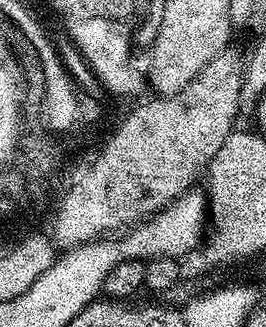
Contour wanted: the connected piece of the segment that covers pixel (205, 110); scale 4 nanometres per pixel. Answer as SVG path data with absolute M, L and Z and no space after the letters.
M228 48L219 57L209 60L209 64L205 64L205 68L201 68L201 72L197 72L197 76L176 94L151 96L144 106L129 111L123 123L112 132L111 139L104 144L103 151L96 156L95 163L78 175L70 198L63 203L59 225L53 231L56 247L84 246L104 236L118 235L143 219L150 218L158 210L167 209L172 202L192 189L199 174L201 178L213 156L221 152L221 144L225 144L225 140L236 129L235 117L243 102L244 65L244 55L238 54L234 48Z

